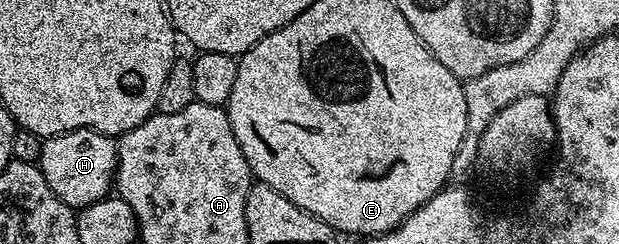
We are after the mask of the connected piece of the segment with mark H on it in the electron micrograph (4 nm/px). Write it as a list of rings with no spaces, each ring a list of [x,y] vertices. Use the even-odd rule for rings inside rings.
[[[66,131],[62,135],[43,138],[42,155],[37,164],[44,173],[44,181],[52,185],[52,193],[56,193],[56,197],[60,197],[64,205],[81,209],[111,194],[118,170],[118,144],[111,136],[101,135],[98,131]]]

